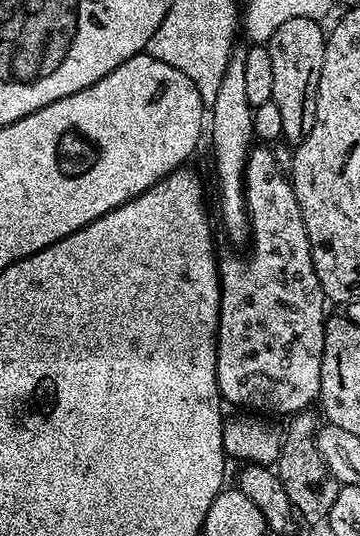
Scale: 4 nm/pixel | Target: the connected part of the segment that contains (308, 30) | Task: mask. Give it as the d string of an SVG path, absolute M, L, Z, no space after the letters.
M308 16L293 17L288 21L279 25L278 29L274 31L274 35L267 41L267 49L270 53L270 66L274 69L274 93L272 94L272 102L278 105L278 109L282 112L282 136L285 140L289 139L292 145L302 142L306 137L310 137L310 129L314 129L314 113L318 113L318 81L322 73L322 61L324 60L324 40L326 38L325 28L320 28L321 24L315 19Z

